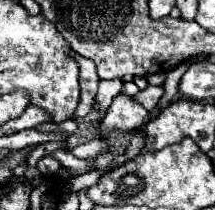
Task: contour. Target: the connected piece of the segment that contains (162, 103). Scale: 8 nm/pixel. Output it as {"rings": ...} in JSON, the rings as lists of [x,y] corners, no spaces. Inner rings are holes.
{"rings":[[[183,62],[177,67],[175,67],[175,69],[167,72],[166,80],[163,85],[165,93],[158,103],[161,109],[167,107],[167,105],[171,103],[172,98],[178,91],[178,85],[181,80],[181,77],[187,71],[187,69],[189,69],[189,67],[189,63]]]}

